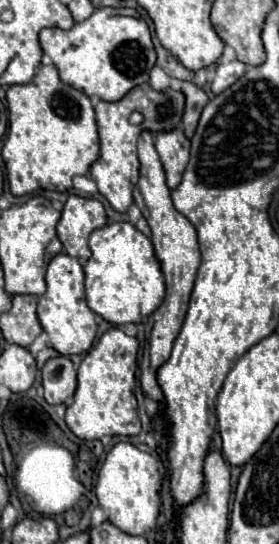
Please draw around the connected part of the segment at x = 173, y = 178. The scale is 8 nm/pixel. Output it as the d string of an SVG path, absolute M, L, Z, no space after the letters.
M180 129L168 131L168 133L158 133L154 137L156 151L160 155L162 167L166 171L166 185L170 189L176 189L180 185L184 167L188 165L188 155L190 155L190 141L184 137Z

